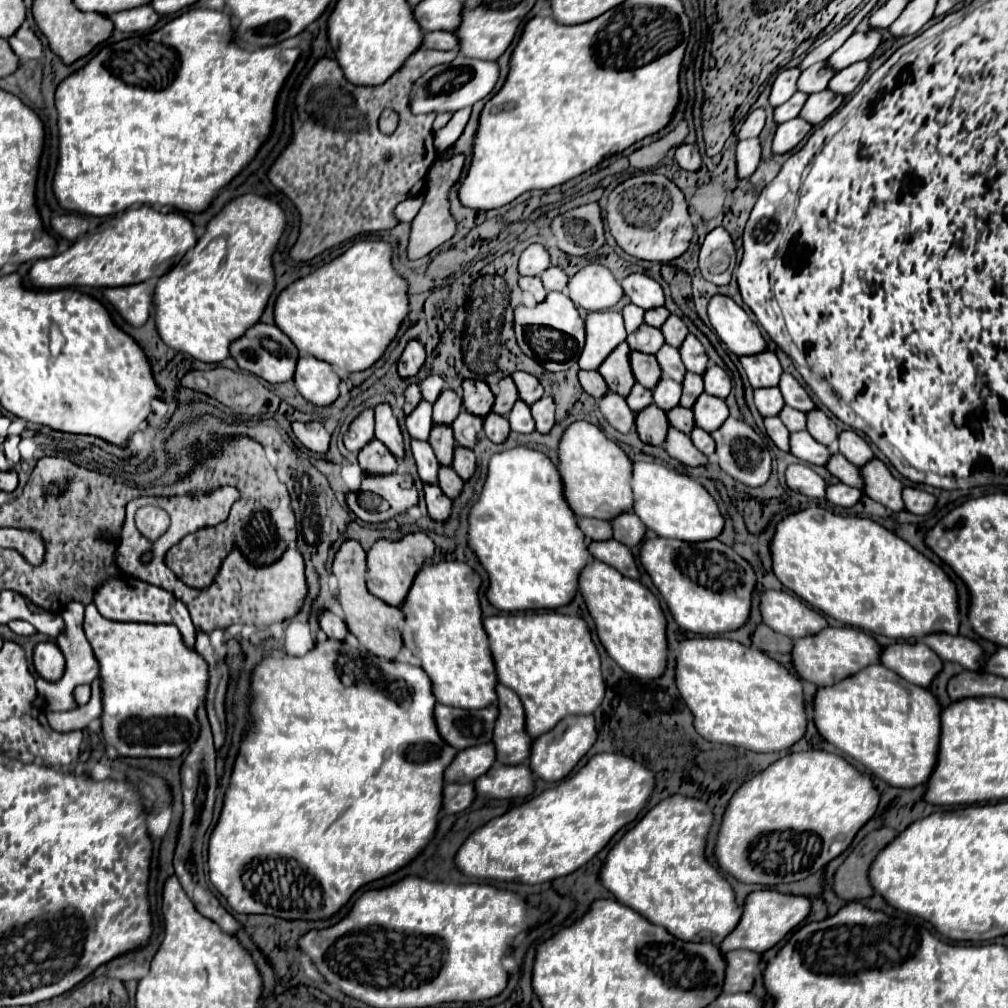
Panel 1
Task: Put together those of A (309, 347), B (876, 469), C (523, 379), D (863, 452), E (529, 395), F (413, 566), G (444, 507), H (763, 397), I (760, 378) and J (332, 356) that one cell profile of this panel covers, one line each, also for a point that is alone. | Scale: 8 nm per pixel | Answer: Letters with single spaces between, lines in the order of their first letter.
A J
B
C E
D
F
G
H
I

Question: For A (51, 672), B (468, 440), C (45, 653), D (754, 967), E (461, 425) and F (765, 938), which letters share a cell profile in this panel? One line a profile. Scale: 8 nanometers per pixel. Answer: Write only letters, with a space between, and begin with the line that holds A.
A C
B E
D
F

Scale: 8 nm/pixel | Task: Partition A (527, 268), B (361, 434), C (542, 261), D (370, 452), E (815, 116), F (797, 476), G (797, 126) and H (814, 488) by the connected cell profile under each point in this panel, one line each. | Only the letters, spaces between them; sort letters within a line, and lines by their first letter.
A C
B
D
E
F H
G

